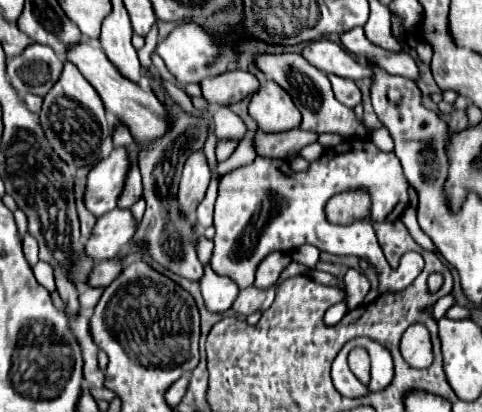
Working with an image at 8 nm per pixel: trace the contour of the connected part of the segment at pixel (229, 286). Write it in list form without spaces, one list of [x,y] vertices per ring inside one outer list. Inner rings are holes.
[[[210,267],[204,269],[204,277],[200,279],[202,297],[206,303],[206,309],[210,313],[222,313],[228,311],[238,297],[238,287],[228,277],[216,275]]]

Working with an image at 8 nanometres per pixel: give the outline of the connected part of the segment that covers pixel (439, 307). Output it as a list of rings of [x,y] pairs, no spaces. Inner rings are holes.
[[[446,295],[446,297],[440,297],[440,299],[438,299],[432,307],[428,307],[426,311],[432,313],[432,317],[440,319],[440,317],[446,313],[446,309],[452,307],[452,305],[454,305],[454,297],[452,297],[452,295]]]

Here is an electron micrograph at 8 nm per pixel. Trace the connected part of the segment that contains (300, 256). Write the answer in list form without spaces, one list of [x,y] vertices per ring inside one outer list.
[[[304,245],[304,247],[300,247],[300,249],[296,249],[296,251],[292,253],[292,259],[294,259],[294,261],[298,261],[298,263],[310,267],[310,269],[316,267],[318,257],[320,257],[320,251],[318,251],[314,245]]]

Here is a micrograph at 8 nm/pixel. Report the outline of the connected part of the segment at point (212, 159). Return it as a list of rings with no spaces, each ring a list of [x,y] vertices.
[[[209,130],[208,138],[205,142],[203,151],[204,154],[206,155],[210,170],[212,172],[212,175],[216,175],[215,173],[215,168],[218,164],[218,161],[215,156],[215,146],[216,146],[217,138],[215,137],[213,130]]]

